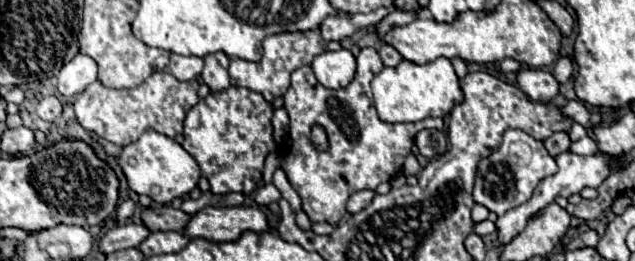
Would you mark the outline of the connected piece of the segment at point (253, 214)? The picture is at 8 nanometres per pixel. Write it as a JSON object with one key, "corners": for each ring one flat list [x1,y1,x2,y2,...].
{"corners":[[259,206,203,208,193,214,183,230,189,238,205,238,211,242,235,242,243,232,267,232,269,222]]}

